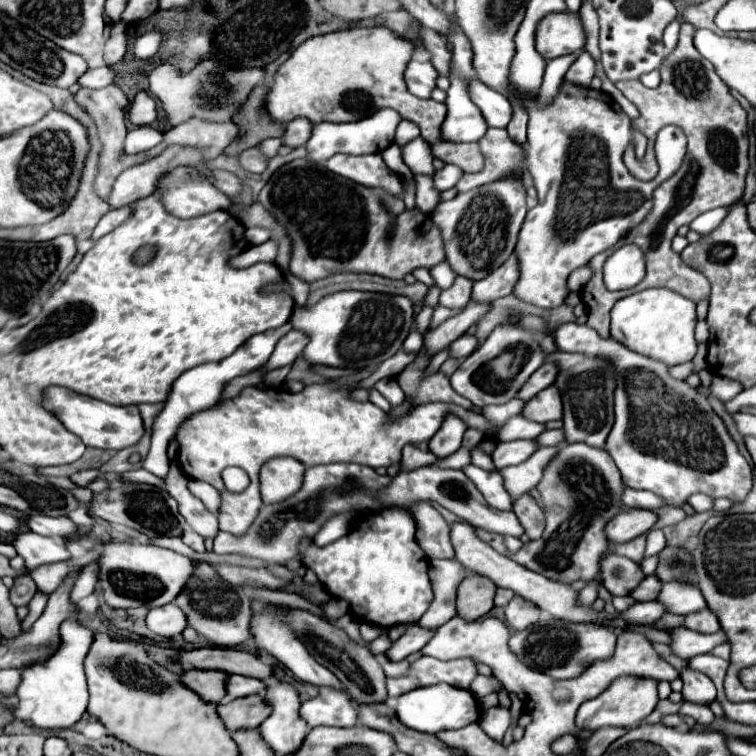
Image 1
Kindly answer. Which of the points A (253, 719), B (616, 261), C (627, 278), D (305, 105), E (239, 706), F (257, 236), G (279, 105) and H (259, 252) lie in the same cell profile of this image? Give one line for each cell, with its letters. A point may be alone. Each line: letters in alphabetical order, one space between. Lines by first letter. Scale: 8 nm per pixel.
A E
B C
D G
F
H

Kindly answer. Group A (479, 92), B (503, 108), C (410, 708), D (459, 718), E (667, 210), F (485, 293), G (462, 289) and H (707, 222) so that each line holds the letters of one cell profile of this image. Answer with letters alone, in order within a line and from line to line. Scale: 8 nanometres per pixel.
A B
C D
E
F
G
H

